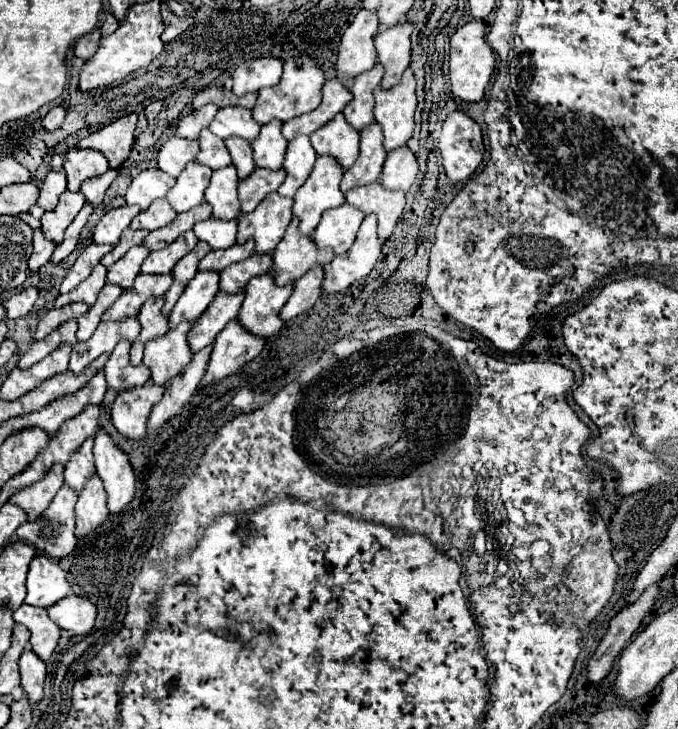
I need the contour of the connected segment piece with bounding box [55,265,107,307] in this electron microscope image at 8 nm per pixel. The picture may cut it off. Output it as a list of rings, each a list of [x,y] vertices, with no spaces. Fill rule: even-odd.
[[[97,265],[93,269],[93,273],[79,287],[75,287],[67,295],[59,295],[57,301],[55,301],[55,307],[65,307],[67,303],[87,303],[87,305],[93,305],[95,299],[97,299],[97,293],[105,285],[105,273],[107,273],[105,267]]]

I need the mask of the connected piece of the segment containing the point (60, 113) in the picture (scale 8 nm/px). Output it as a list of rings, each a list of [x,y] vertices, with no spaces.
[[[54,107],[42,120],[42,126],[46,131],[59,129],[65,120],[66,110],[63,107]]]

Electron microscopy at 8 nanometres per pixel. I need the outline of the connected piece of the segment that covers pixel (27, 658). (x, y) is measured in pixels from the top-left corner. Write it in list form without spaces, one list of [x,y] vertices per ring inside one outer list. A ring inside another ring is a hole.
[[[23,651],[19,659],[19,669],[21,669],[21,687],[27,693],[31,705],[39,703],[43,699],[43,683],[45,683],[45,663],[33,653],[33,651]]]

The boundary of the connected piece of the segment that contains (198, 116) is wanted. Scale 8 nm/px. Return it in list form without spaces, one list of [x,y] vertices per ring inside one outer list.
[[[205,105],[199,111],[191,111],[189,115],[181,117],[179,127],[177,127],[177,135],[183,139],[197,139],[201,129],[207,129],[211,125],[215,113],[217,113],[215,105]]]

